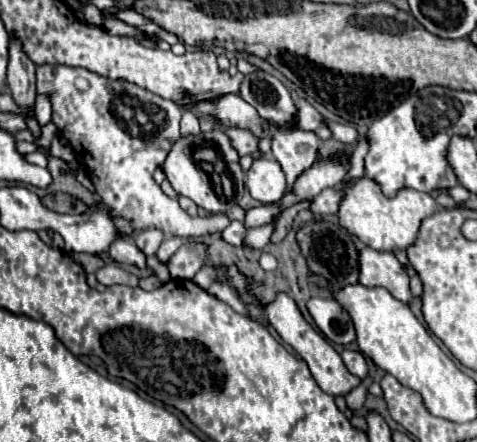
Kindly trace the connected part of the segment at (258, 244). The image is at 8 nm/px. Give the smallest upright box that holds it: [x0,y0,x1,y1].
[244,215,278,249]

